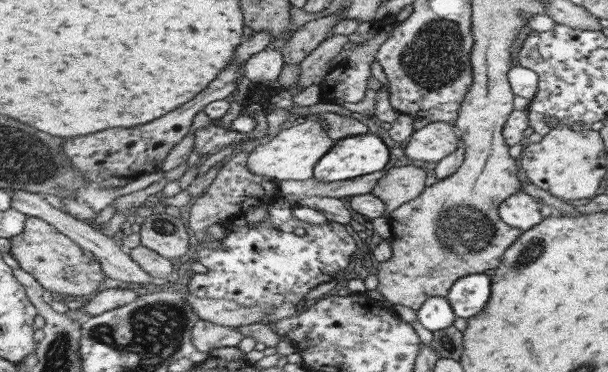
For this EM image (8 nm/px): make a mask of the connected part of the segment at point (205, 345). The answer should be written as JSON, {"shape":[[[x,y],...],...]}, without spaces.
{"shape":[[[203,319],[192,330],[193,346],[202,354],[210,354],[216,348],[237,347],[243,338],[233,326],[213,324]]]}

